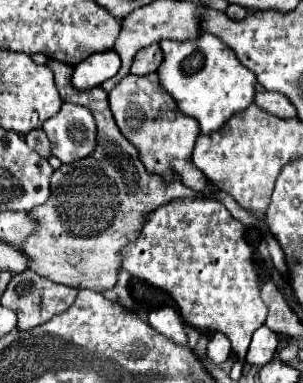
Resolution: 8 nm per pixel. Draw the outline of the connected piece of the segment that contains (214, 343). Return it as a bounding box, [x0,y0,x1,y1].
[207,333,231,365]

